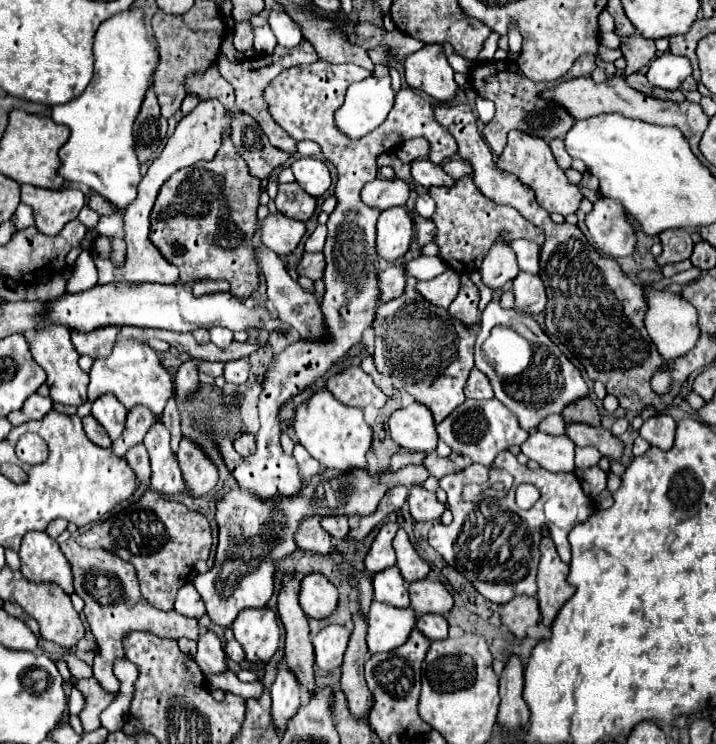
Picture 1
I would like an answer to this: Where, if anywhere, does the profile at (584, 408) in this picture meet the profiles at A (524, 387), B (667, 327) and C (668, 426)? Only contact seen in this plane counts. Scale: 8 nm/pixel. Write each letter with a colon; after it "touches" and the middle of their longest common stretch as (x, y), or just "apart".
A: touches (572, 403)
B: apart
C: apart

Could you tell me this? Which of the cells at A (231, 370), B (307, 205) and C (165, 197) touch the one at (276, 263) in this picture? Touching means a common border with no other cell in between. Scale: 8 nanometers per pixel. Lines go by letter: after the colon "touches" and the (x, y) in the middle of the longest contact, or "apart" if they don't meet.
A: apart
B: apart
C: touches (255, 260)

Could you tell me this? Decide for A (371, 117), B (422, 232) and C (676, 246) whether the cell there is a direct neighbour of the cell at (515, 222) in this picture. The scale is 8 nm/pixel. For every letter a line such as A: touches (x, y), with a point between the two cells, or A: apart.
A: apart
B: touches (436, 229)
C: apart

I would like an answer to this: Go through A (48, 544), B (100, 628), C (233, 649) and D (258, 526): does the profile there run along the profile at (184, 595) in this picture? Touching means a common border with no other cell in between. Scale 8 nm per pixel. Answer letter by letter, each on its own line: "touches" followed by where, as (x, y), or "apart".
A: apart
B: touches (184, 615)
C: apart
D: touches (200, 596)

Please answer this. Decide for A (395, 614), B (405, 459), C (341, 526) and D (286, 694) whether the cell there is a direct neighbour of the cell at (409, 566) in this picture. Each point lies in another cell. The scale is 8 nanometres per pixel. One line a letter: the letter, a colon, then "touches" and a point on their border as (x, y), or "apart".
A: apart
B: apart
C: apart
D: apart

